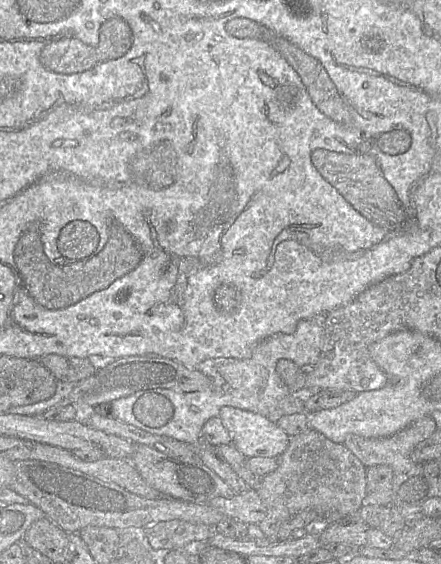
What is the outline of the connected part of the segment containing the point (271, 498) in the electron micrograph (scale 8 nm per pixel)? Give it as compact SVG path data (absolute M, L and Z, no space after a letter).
M309 429L289 438L287 449L279 456L278 467L262 477L256 491L266 507L266 516L258 526L268 541L279 541L277 535L282 524L291 516L306 509L317 511L322 517L321 521L327 521L329 524L346 516L356 515L366 503L367 468L343 443L335 443L321 432Z

